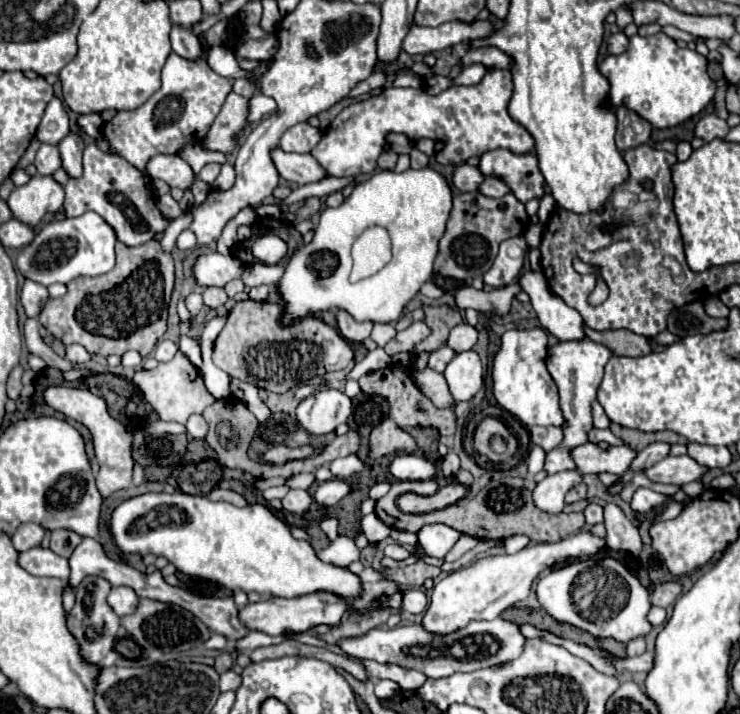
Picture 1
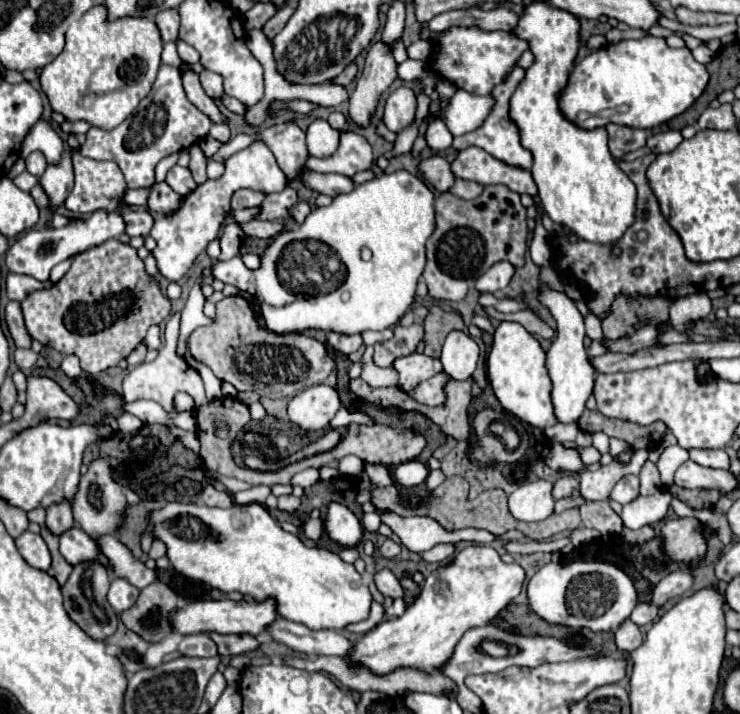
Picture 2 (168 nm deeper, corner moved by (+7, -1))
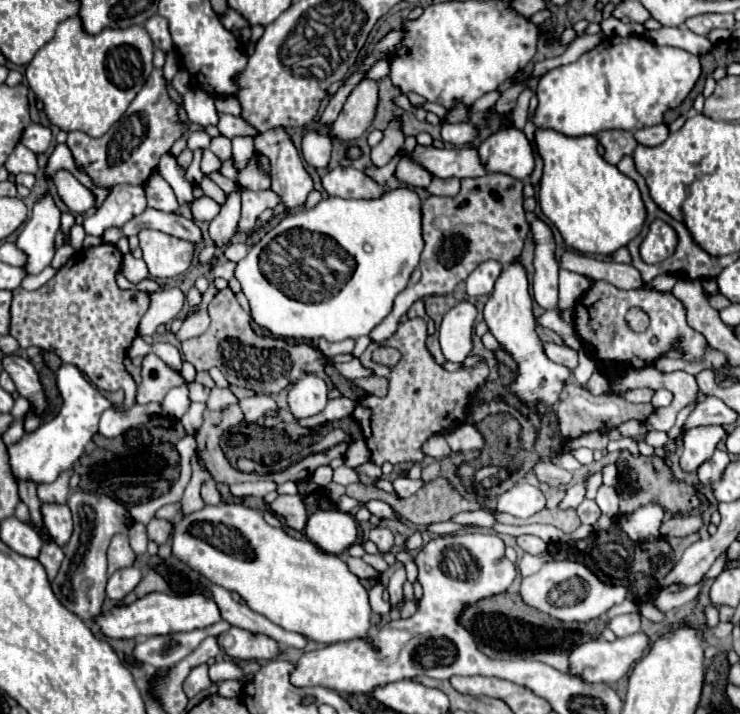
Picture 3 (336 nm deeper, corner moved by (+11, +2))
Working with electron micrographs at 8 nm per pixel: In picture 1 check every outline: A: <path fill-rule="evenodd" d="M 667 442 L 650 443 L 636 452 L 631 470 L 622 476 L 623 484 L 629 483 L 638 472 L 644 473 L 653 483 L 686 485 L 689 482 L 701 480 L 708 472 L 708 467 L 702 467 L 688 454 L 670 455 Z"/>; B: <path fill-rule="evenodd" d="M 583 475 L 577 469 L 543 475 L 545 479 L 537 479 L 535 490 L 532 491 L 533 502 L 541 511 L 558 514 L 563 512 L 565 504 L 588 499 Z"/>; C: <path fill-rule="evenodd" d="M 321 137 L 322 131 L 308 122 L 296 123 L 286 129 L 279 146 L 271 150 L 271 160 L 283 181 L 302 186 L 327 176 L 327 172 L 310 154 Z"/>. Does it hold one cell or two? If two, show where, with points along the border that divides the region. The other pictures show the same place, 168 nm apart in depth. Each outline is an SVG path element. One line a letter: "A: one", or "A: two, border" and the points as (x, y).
A: two, border (669, 455), (647, 466), (642, 472)
B: two, border (582, 483), (576, 484), (565, 494), (563, 500), (566, 503)
C: two, border (278, 147), (280, 146), (288, 151), (309, 154)

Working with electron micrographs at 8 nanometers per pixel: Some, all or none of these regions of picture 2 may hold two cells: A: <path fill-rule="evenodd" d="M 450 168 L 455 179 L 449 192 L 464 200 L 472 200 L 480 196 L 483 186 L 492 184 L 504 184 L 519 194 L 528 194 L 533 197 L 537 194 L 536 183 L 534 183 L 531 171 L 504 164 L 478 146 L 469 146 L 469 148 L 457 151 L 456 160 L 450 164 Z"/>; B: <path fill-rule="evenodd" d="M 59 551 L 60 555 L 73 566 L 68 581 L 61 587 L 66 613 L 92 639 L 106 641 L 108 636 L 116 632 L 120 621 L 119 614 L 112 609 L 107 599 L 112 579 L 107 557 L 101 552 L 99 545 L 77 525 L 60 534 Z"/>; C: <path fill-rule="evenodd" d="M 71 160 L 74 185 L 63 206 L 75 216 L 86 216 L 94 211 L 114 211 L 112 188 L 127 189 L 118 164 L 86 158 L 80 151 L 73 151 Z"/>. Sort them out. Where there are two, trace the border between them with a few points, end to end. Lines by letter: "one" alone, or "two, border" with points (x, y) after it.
A: two, border (455, 178), (462, 177), (476, 181), (482, 187)
B: two, border (73, 567), (76, 563), (89, 560), (96, 560), (108, 567)
C: one

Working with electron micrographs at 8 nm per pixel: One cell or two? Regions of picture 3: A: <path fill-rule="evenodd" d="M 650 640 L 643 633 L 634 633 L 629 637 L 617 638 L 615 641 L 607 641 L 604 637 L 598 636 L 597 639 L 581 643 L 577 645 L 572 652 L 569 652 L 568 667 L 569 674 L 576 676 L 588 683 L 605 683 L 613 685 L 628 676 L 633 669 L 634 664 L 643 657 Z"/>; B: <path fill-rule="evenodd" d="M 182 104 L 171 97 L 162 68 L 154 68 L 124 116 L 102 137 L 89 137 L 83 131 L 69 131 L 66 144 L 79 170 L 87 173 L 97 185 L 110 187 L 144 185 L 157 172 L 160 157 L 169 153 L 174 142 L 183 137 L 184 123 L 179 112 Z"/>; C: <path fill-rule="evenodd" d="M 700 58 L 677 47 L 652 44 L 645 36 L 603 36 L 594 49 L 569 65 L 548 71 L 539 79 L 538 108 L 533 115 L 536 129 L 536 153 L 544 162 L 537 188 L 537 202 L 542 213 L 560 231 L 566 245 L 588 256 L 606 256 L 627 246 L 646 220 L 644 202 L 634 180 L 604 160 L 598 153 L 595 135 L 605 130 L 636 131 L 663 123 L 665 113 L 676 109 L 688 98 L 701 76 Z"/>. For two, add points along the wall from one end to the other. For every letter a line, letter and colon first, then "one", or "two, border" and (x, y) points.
A: one
B: one
C: two, border (538, 128), (551, 127), (572, 136), (579, 136), (581, 134), (594, 135)

